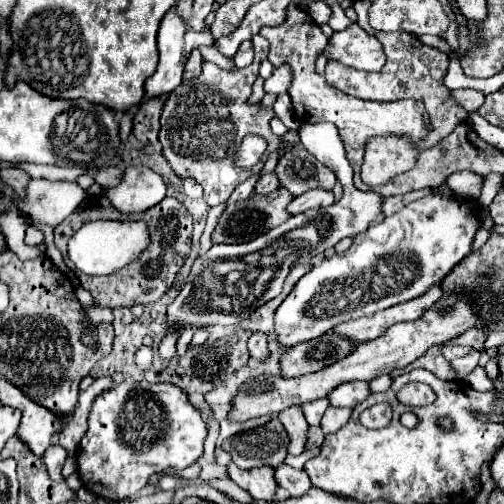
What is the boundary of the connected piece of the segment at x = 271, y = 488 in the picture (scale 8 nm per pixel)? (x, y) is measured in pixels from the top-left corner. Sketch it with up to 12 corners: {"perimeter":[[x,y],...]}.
{"perimeter":[[229,462],[227,474],[255,500],[271,502],[277,482],[271,466],[241,470]]}

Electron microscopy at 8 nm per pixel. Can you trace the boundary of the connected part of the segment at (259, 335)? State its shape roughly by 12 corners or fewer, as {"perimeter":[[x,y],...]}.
{"perimeter":[[253,332],[249,352],[257,360],[269,358],[267,334]]}

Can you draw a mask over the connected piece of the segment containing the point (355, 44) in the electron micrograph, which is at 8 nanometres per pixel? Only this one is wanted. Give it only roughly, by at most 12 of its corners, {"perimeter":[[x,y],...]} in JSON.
{"perimeter":[[361,26],[333,32],[323,56],[375,72],[385,52]]}

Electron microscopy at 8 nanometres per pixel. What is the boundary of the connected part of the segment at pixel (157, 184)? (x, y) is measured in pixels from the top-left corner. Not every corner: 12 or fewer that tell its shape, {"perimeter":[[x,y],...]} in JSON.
{"perimeter":[[129,166],[107,188],[123,214],[149,210],[165,198],[163,178],[147,166]]}

